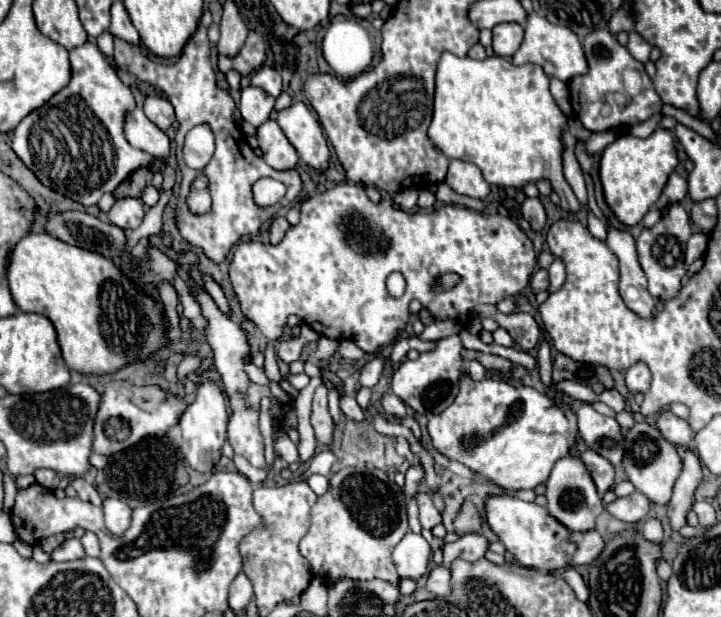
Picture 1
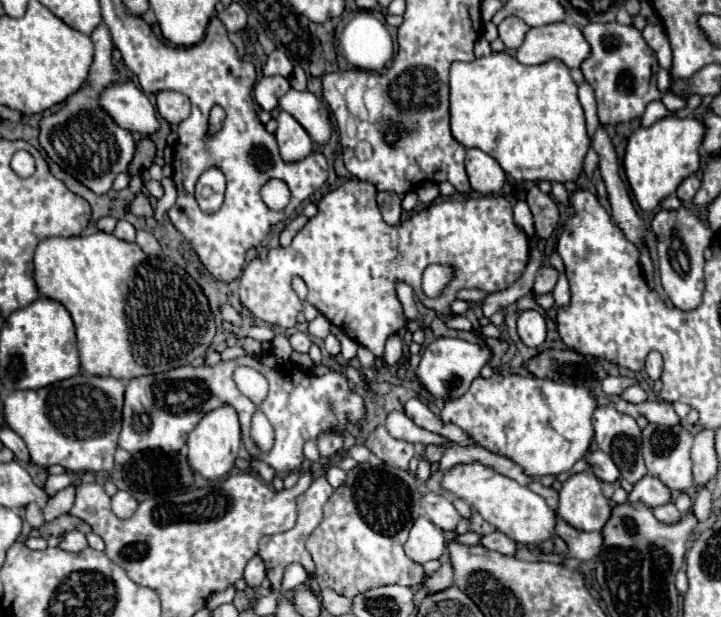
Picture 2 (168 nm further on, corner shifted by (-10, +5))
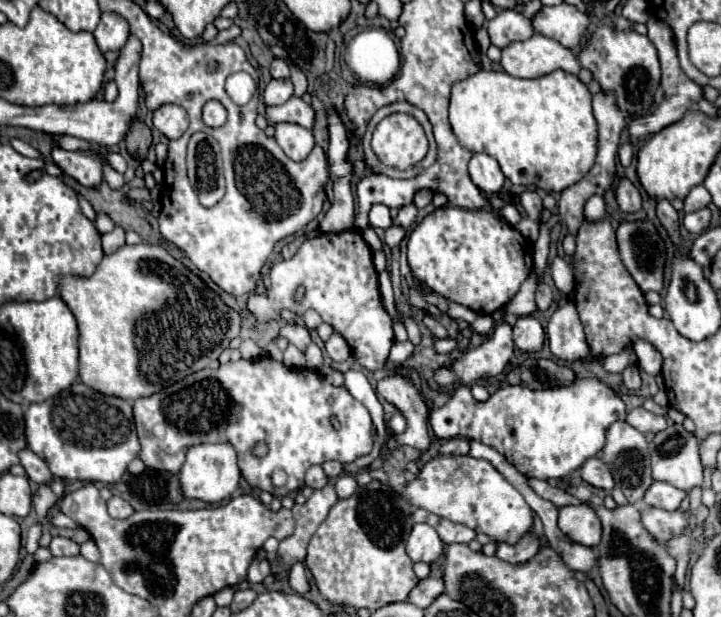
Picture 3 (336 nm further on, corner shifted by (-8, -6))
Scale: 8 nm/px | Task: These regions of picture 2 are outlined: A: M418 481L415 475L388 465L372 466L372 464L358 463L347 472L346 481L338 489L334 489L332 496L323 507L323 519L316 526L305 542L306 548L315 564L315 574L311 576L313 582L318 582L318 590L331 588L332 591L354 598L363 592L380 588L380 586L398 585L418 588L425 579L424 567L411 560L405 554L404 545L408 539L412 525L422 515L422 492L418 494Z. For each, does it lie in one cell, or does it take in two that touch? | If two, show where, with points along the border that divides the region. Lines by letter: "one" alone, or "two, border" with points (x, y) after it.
A: one

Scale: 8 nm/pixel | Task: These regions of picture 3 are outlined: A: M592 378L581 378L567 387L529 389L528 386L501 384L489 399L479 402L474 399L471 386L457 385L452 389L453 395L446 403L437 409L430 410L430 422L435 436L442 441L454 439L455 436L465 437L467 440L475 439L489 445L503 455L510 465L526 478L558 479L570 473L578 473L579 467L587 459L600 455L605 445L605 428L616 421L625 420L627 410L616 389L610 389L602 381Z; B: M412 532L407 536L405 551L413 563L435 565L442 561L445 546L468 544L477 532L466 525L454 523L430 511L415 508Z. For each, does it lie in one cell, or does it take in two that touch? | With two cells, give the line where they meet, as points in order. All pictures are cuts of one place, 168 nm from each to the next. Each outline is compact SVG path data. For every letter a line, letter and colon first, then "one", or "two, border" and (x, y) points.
A: one
B: two, border (415, 524), (418, 522), (428, 523), (445, 545)

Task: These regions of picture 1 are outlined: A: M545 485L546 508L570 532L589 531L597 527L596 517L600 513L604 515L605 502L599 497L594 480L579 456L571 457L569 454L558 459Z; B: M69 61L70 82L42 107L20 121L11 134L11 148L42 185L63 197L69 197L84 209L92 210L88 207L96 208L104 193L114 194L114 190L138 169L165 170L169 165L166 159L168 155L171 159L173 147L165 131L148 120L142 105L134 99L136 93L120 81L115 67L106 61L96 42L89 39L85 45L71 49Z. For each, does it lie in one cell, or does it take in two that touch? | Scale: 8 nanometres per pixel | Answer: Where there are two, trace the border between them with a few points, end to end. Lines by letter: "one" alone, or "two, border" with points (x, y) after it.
A: one
B: two, border (138, 103), (125, 117), (125, 138), (136, 148), (153, 154), (158, 159), (160, 168)

